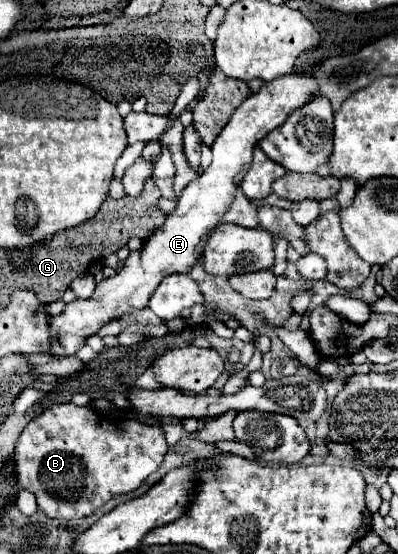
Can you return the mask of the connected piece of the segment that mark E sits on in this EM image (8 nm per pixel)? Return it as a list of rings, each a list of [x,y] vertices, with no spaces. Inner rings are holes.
[[[312,69],[304,73],[282,75],[274,81],[268,81],[258,93],[252,93],[234,111],[232,119],[214,141],[210,167],[204,169],[202,175],[182,191],[182,195],[178,197],[176,211],[170,213],[170,217],[166,217],[164,227],[154,231],[154,235],[146,239],[144,249],[130,253],[124,267],[114,277],[104,279],[100,285],[96,285],[96,291],[90,299],[76,299],[66,305],[62,315],[52,317],[50,327],[54,329],[54,337],[60,341],[60,349],[52,349],[50,353],[74,355],[84,345],[84,339],[88,335],[94,335],[110,319],[144,309],[148,305],[150,295],[156,291],[158,283],[166,275],[188,273],[202,257],[208,237],[222,221],[224,213],[230,209],[236,189],[246,175],[246,167],[250,165],[254,145],[274,127],[282,125],[286,121],[286,115],[290,115],[294,107],[308,103],[316,93],[318,93],[318,83],[312,75]]]

